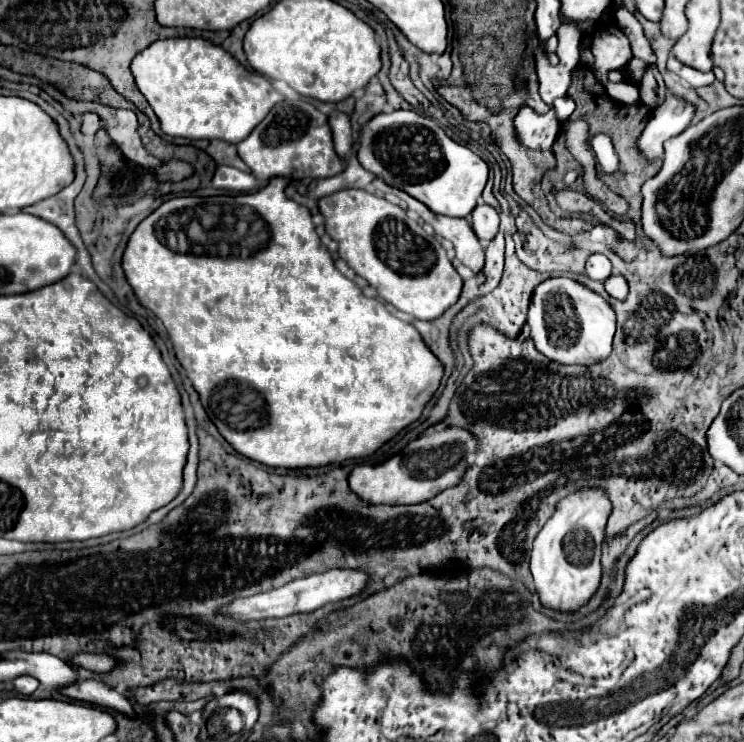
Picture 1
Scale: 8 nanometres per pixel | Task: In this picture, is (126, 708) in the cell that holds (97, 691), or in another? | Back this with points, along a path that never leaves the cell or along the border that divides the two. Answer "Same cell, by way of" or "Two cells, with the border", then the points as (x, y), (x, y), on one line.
Same cell, by way of (111, 698)

